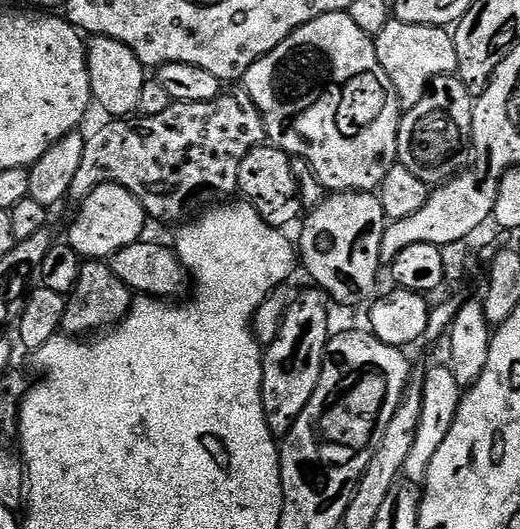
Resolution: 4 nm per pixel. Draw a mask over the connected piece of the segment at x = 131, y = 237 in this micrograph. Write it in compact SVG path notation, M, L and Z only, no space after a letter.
M100 184L77 207L78 215L70 226L70 246L84 260L109 260L133 242L139 241L146 230L146 209L123 186Z

